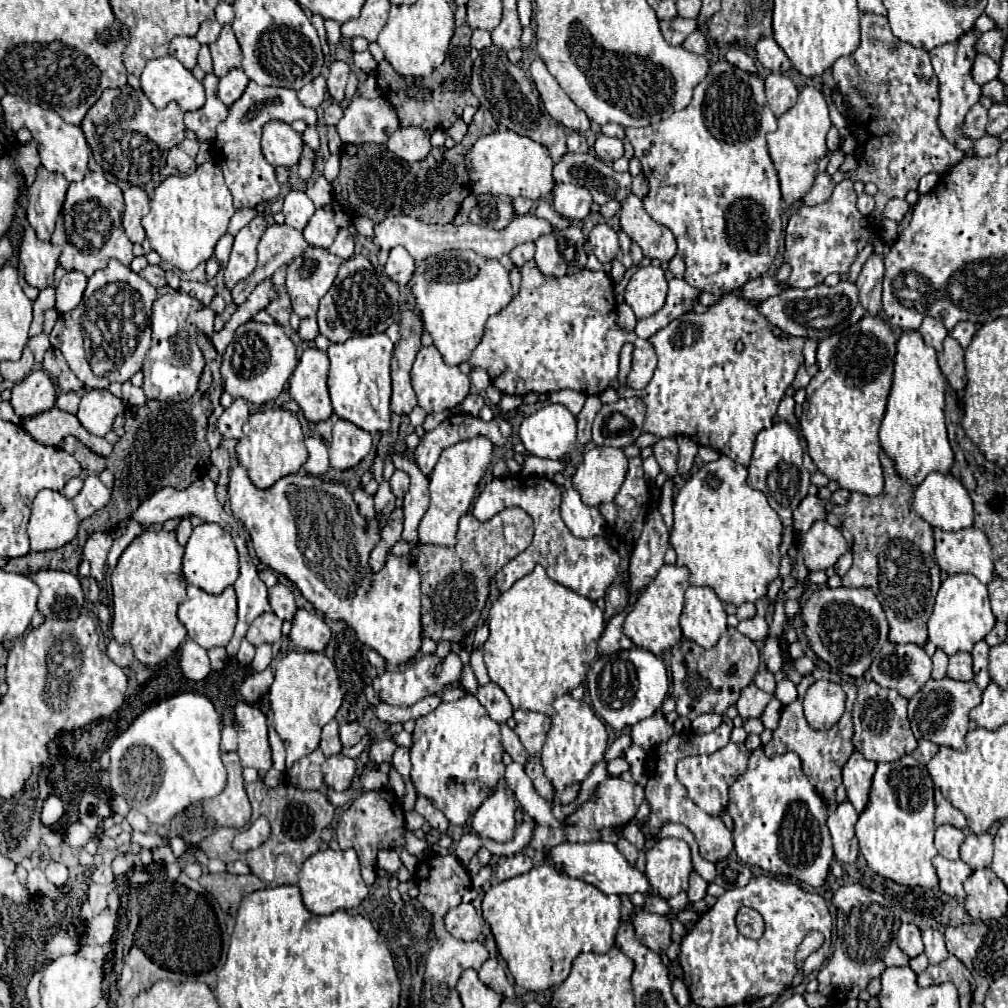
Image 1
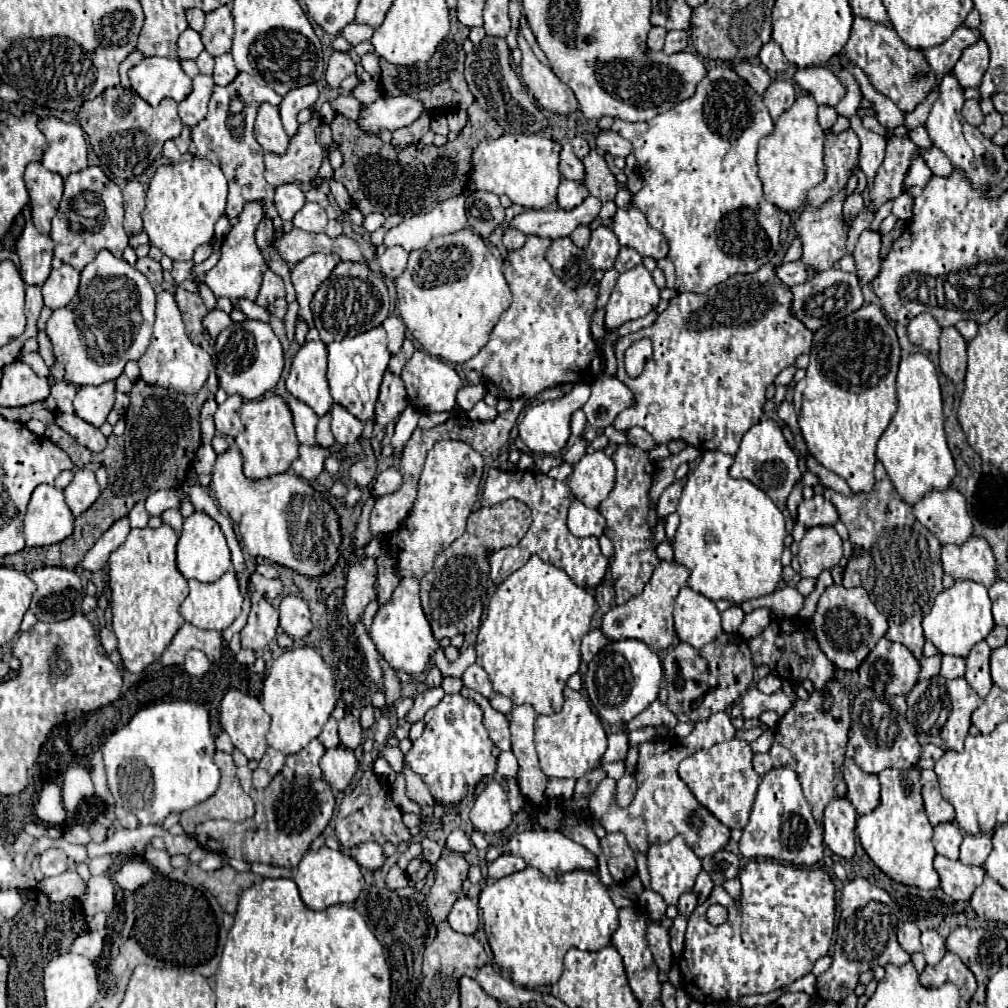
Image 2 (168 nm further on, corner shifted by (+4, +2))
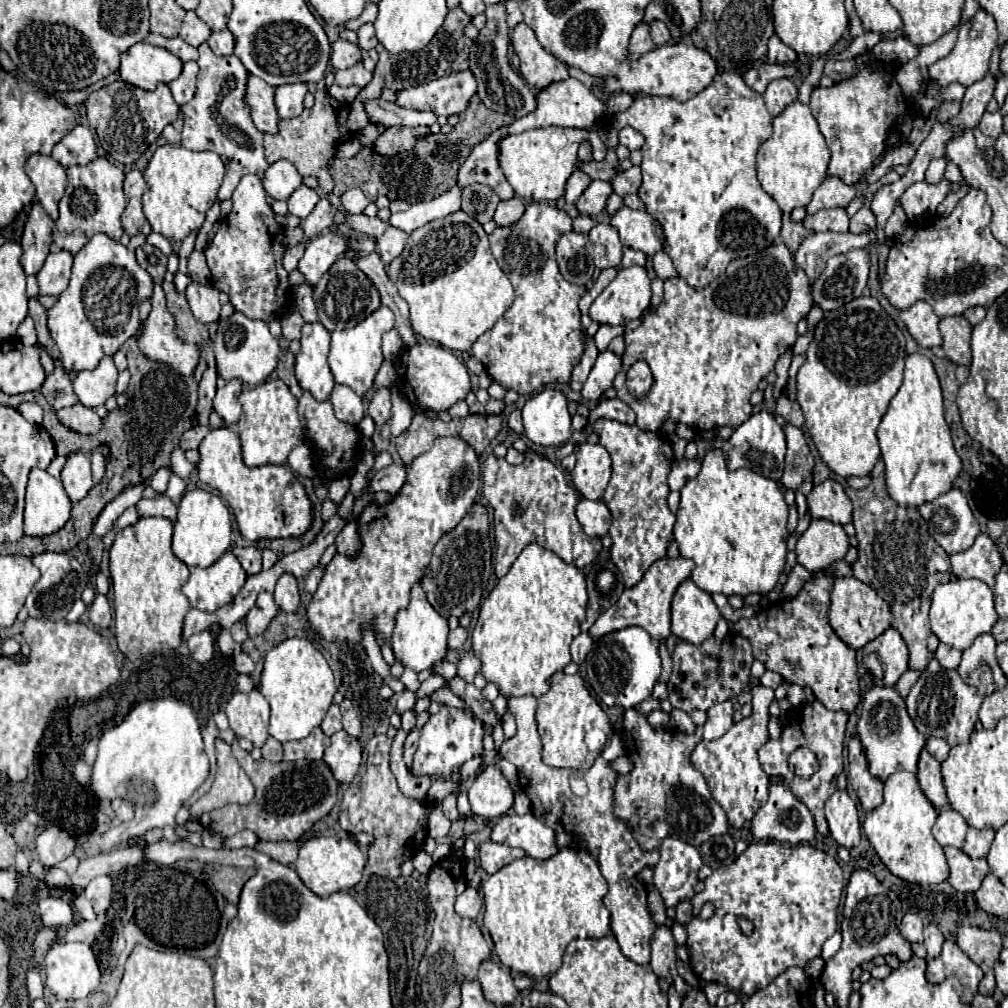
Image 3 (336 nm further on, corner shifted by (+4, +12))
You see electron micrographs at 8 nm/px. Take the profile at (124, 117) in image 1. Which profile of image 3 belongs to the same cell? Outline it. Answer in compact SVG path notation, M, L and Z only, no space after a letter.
M116 80L92 92L86 100L86 108L88 122L94 122L92 126L98 134L100 146L106 150L110 158L126 166L138 160L146 152L146 148L156 142L164 126L172 124L180 112L180 106L174 102L170 88L166 84L160 84L154 92L146 92L122 80Z

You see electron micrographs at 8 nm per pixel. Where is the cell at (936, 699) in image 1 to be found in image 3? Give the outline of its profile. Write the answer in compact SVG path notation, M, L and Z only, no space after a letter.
M936 658L930 660L928 668L920 674L918 682L912 686L910 694L906 696L906 706L908 706L908 714L914 722L914 726L918 728L918 732L922 732L924 736L938 736L944 738L950 746L956 744L964 744L968 742L974 724L978 720L978 708L982 704L982 696L978 694L978 690L970 684L966 684L958 670L944 670Z

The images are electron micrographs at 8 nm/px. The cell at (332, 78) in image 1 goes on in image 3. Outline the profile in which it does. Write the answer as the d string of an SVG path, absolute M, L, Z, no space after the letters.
M336 40L332 44L332 54L330 54L330 64L336 70L344 70L360 62L360 48L356 44L350 44L348 40Z

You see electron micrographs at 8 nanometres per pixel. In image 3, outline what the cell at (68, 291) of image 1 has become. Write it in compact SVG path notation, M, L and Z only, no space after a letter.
M60 250L56 254L48 254L42 270L38 272L40 294L50 294L50 296L62 294L70 282L72 262L74 262L74 256L66 250Z

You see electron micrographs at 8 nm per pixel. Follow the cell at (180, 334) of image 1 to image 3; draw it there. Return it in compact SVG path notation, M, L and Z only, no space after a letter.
M156 282L156 286L154 286L152 312L150 312L146 324L144 324L144 334L138 340L138 346L140 346L140 350L144 352L146 358L150 358L154 362L160 362L160 364L166 364L168 368L172 368L172 370L176 370L176 372L180 372L184 376L192 376L196 366L198 366L198 362L200 362L200 348L196 344L184 342L176 334L176 320L174 320L174 316L166 308L166 294L164 294L160 282Z

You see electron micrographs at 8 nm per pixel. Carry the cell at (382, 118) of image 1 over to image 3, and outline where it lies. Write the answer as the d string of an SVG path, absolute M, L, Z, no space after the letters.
M470 70L456 72L444 78L438 78L434 82L420 84L416 88L400 90L396 92L396 104L404 106L408 110L420 110L420 112L434 112L436 116L444 114L460 114L466 106L472 94L476 92L476 80Z

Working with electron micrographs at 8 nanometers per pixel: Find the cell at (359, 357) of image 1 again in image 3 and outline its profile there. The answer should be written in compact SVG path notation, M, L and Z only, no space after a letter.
M380 306L374 314L370 314L358 326L354 326L350 330L342 330L342 332L332 332L328 364L330 364L330 370L332 370L332 376L334 376L336 384L350 386L362 398L372 390L376 372L380 370L380 364L384 362L384 356L382 356L382 334L388 332L392 326L394 326L392 310L388 310L386 306Z

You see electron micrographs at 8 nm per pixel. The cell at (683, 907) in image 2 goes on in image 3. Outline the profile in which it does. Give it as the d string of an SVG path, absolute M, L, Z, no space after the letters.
M684 900L684 902L680 902L680 906L676 906L676 920L680 924L686 924L686 922L690 922L690 918L692 918L692 902Z

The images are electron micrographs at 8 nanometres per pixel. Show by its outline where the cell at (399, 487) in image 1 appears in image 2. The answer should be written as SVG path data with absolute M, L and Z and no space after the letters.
M388 468L388 470L382 470L378 476L376 476L376 482L372 486L372 496L378 500L386 494L392 494L400 488L402 484L402 476L396 468Z

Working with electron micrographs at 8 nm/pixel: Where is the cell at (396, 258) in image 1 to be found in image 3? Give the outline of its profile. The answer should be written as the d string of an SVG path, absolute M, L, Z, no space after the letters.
M388 226L388 230L376 240L376 250L380 254L380 258L384 260L384 264L390 264L394 258L398 258L406 246L406 234L398 228Z

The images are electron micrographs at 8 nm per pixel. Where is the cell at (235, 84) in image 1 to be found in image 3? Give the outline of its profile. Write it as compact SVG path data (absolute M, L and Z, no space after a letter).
M230 30L212 32L212 36L208 38L208 46L216 56L230 56L234 52L234 36L230 34Z

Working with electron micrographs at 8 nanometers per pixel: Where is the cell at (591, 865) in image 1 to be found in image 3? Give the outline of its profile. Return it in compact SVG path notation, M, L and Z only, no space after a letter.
M510 812L502 816L492 828L492 842L522 848L536 860L548 860L560 850L556 846L556 832L534 814L518 816Z

